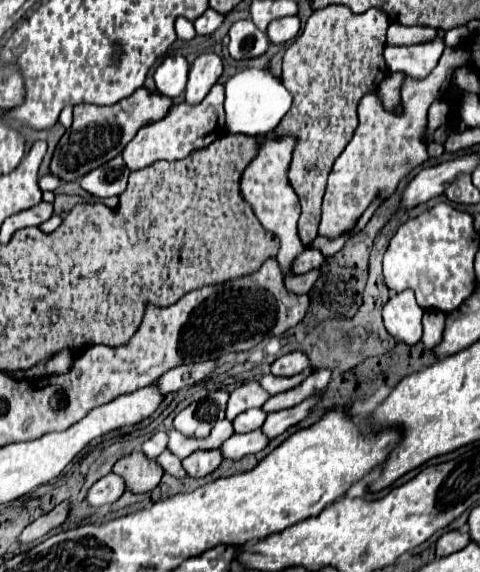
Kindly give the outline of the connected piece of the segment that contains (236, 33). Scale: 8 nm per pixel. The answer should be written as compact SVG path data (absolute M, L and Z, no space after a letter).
M237 21L229 29L229 55L233 59L253 59L261 57L269 47L267 33L259 31L253 21Z

